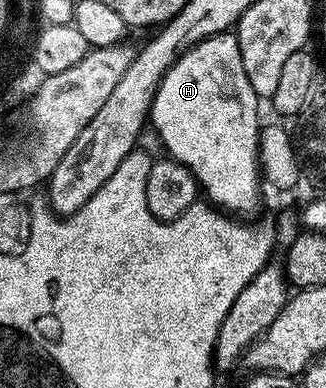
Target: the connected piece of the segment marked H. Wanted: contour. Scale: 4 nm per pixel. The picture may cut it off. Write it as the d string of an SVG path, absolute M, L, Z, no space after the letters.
M232 32L216 34L214 37L202 40L197 46L192 46L188 49L188 51L172 65L170 72L166 72L166 76L160 81L160 86L156 90L156 98L152 102L150 126L151 129L152 126L156 129L157 136L164 141L164 146L168 149L165 150L167 157L173 158L175 162L181 162L181 164L187 166L188 171L196 177L197 187L202 191L203 197L207 199L211 205L232 216L248 216L244 214L252 214L260 206L260 182L262 183L262 171L260 168L260 144L262 139L260 106L262 106L261 99L256 97L254 88L246 76L246 68L242 68L242 52L240 51L240 45L238 44L236 35Z

